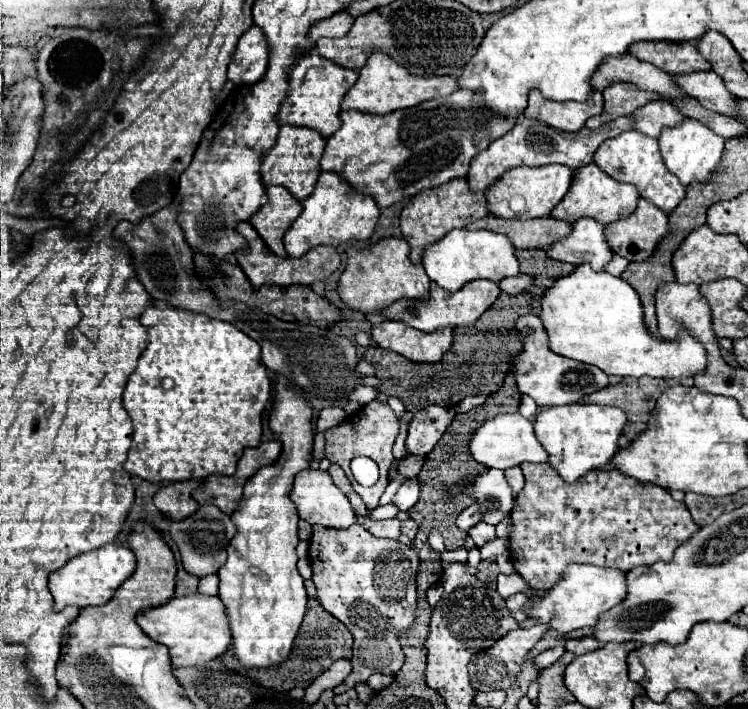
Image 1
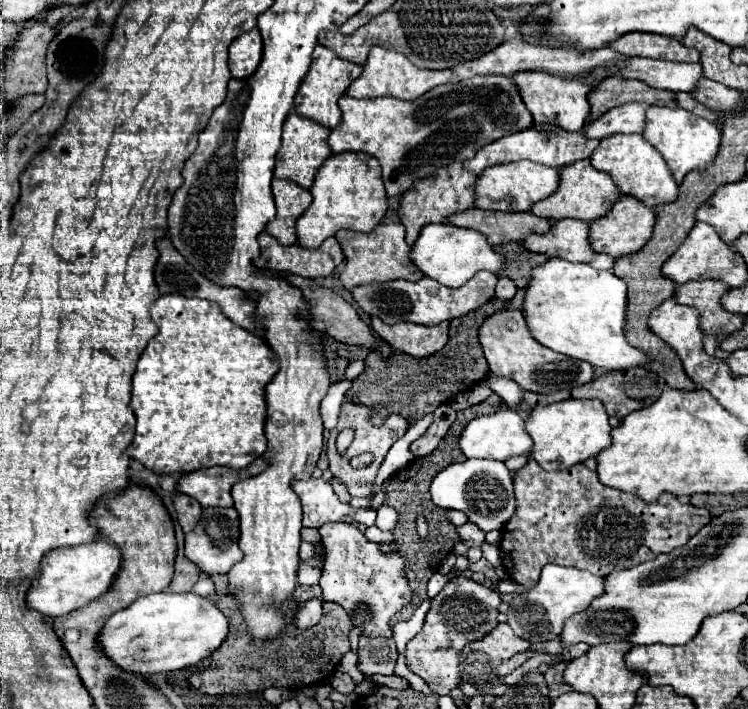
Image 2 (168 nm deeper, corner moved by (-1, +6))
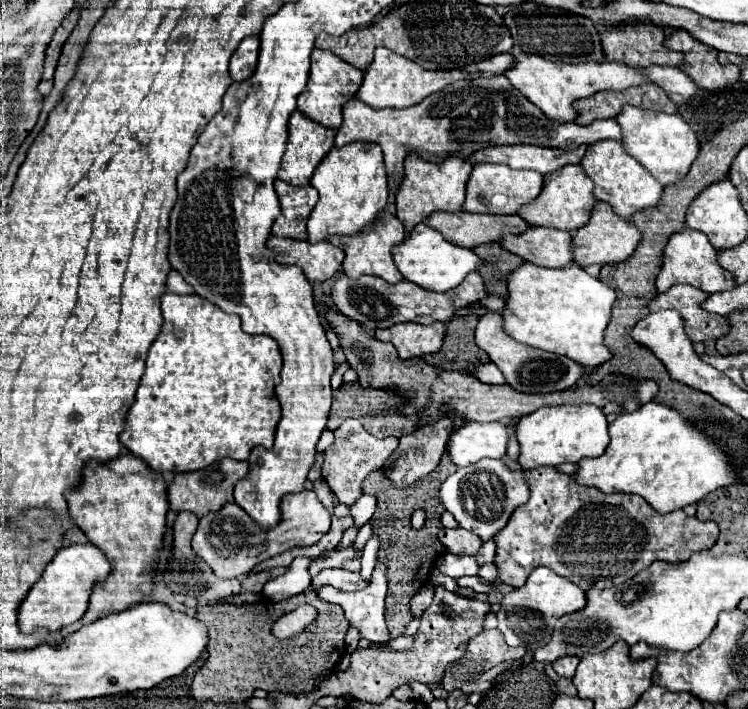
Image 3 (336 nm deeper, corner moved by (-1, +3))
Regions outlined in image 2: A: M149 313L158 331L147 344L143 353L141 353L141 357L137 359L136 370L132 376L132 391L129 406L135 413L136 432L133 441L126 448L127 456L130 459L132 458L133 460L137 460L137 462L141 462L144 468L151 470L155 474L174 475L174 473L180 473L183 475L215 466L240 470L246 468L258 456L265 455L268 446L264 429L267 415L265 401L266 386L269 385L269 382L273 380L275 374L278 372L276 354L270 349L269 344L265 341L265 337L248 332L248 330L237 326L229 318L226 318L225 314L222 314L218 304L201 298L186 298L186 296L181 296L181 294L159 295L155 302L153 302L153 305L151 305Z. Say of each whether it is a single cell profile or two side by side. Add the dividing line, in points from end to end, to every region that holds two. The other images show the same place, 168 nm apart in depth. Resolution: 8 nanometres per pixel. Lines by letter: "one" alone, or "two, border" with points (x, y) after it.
A: one

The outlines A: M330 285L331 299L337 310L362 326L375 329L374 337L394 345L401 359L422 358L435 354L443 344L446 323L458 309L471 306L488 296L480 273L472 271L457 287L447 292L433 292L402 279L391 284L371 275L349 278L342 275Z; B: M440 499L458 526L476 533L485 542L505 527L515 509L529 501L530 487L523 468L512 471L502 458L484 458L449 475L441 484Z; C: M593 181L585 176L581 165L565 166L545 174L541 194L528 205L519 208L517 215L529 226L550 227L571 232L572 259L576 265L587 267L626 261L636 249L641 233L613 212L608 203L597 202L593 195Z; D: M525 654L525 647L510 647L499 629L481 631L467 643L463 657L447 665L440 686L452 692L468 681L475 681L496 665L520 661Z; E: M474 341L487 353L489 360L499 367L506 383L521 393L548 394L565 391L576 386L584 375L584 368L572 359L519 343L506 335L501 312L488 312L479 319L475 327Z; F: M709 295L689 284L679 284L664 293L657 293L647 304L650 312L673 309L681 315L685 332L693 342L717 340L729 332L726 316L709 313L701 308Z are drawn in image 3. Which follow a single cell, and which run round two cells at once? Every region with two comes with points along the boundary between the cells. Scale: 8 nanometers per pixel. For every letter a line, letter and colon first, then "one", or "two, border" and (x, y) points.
A: two, border (445, 324), (440, 321), (429, 324), (405, 321), (376, 330)
B: one
C: two, border (597, 202), (593, 206), (588, 221), (571, 232)
D: one
E: one
F: one

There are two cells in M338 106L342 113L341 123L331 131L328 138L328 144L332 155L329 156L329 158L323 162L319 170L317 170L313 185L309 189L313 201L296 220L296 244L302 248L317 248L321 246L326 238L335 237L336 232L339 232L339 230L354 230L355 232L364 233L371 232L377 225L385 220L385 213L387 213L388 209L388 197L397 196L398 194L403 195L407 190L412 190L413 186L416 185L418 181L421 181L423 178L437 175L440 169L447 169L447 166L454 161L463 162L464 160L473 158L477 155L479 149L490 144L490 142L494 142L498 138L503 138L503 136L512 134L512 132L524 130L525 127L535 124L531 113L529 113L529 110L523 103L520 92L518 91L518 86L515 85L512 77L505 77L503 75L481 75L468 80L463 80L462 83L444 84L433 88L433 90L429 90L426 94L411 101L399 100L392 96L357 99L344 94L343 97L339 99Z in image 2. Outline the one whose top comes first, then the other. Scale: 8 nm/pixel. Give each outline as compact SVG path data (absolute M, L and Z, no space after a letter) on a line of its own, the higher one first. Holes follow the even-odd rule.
M503 75L475 76L462 83L448 83L429 90L416 98L404 101L392 96L357 99L344 94L338 101L341 123L331 131L328 144L332 154L345 152L364 153L376 158L382 169L387 197L403 195L423 178L437 175L454 161L470 159L483 146L512 132L534 125L533 117L525 107L518 86L512 77Z
M332 154L317 170L309 192L313 201L296 220L296 244L302 248L317 248L326 238L335 237L339 230L371 232L385 220L388 197L382 169L377 159L368 154Z

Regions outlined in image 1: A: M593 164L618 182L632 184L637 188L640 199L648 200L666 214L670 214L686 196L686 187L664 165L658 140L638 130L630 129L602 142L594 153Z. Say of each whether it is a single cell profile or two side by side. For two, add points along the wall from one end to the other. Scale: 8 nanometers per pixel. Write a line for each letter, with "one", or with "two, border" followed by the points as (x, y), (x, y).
A: one

